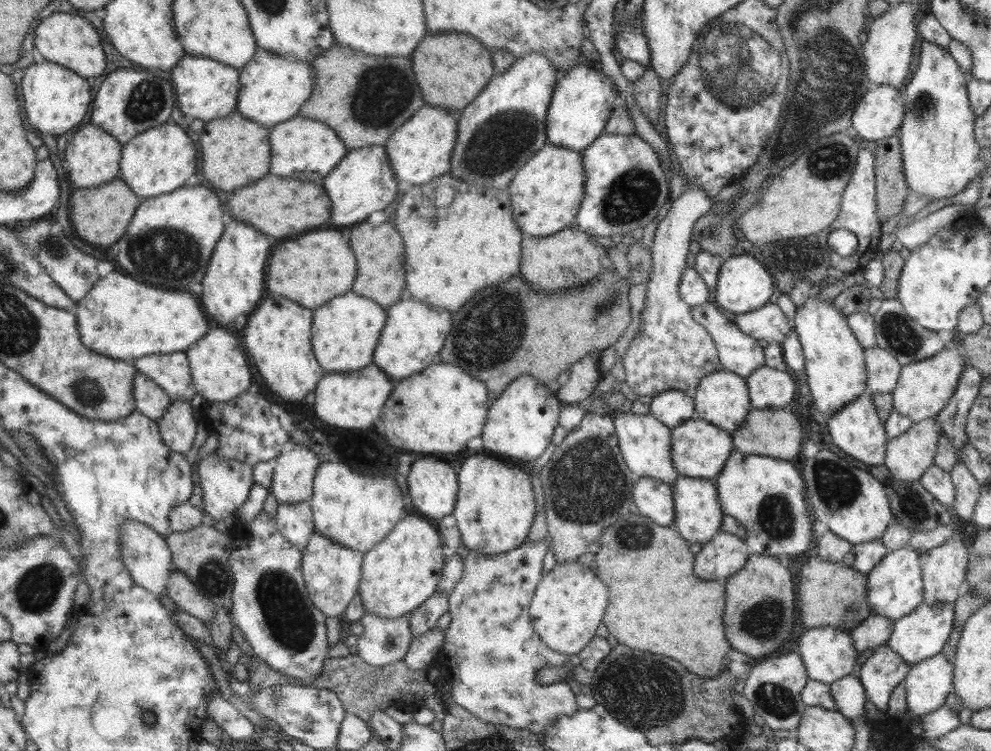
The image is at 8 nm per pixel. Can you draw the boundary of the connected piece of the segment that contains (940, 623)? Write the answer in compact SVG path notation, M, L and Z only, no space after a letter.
M922 602L914 611L894 623L887 646L897 653L902 660L913 665L925 658L936 656L942 652L954 628L954 606L926 605Z

